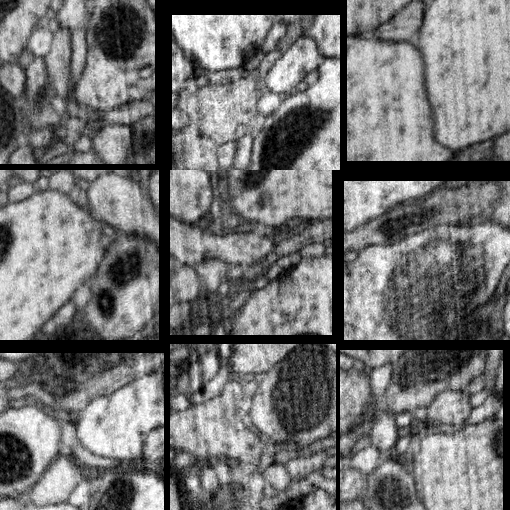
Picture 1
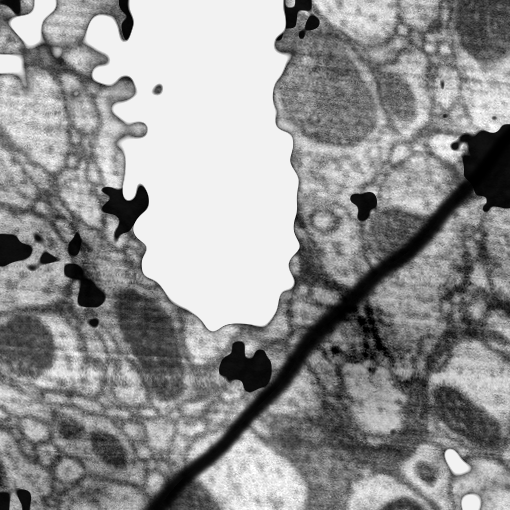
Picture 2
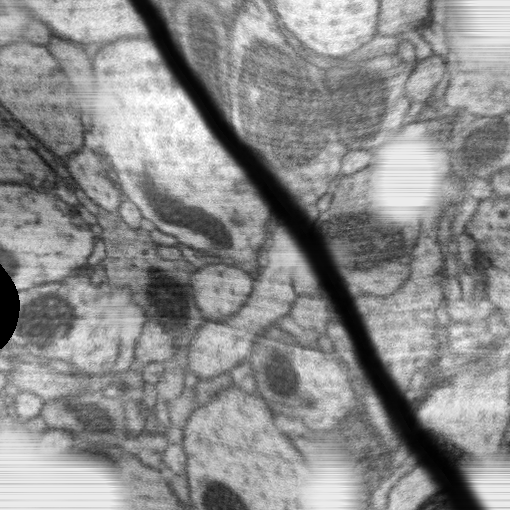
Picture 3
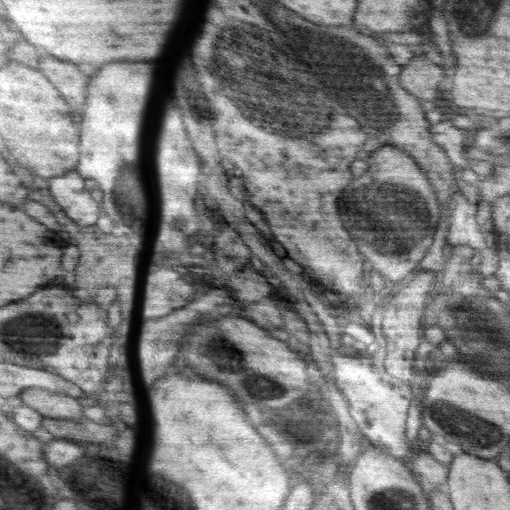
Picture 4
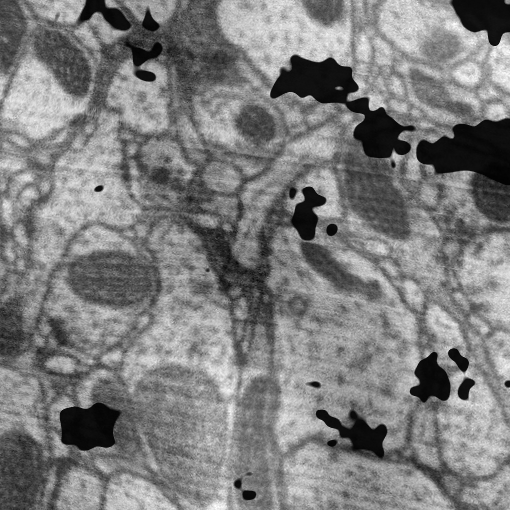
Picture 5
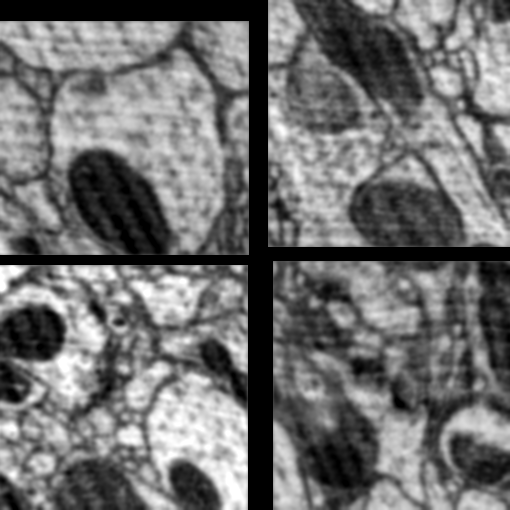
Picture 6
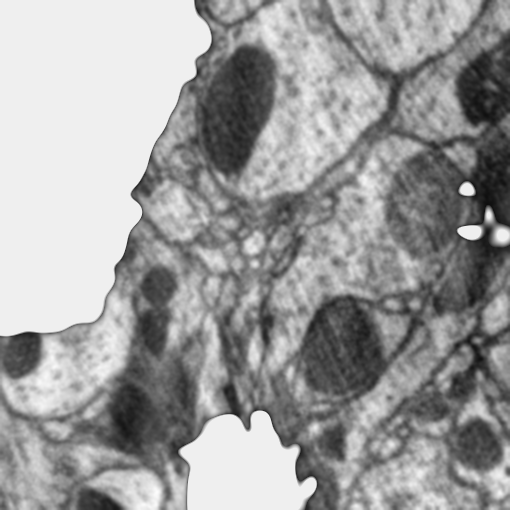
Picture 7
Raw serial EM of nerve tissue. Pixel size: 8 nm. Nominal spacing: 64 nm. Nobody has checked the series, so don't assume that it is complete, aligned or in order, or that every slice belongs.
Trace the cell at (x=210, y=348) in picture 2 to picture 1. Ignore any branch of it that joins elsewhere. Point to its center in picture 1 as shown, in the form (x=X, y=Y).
(x=182, y=185)

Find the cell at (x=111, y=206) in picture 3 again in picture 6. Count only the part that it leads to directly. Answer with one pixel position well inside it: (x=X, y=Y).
(x=36, y=196)

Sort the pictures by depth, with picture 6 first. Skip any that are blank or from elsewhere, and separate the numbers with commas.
6, 7, 4, 1, 3, 5, 2

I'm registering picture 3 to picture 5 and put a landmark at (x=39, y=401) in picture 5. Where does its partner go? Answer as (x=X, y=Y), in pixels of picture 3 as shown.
(x=452, y=80)

